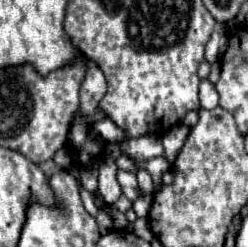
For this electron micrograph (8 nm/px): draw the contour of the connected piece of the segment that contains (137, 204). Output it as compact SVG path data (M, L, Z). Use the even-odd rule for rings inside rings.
M150 194L139 198L133 203L133 210L138 218L145 218L148 216L152 202L153 194Z

